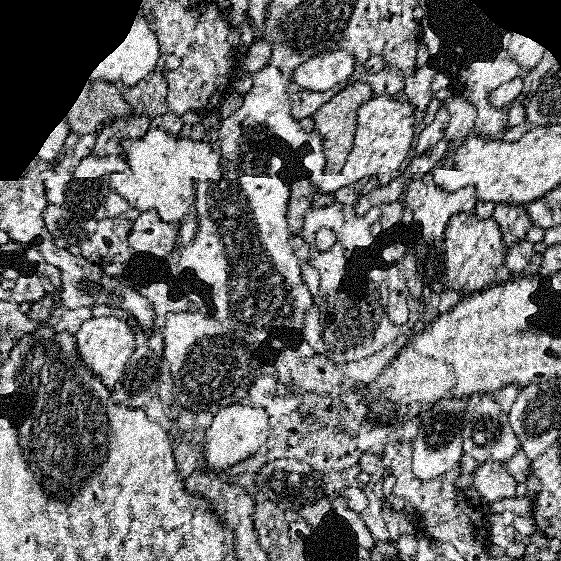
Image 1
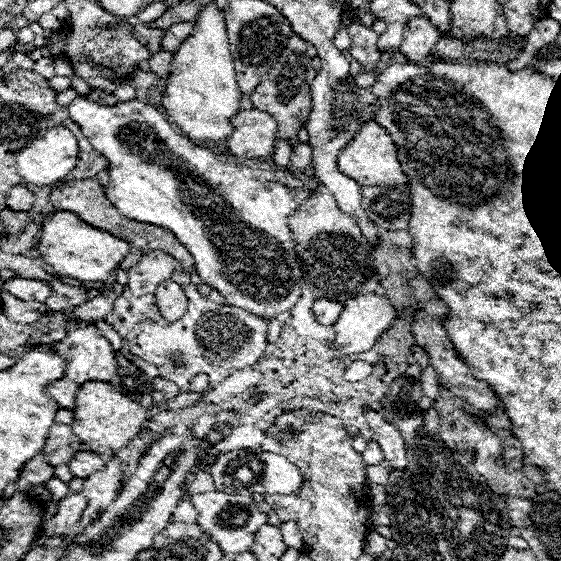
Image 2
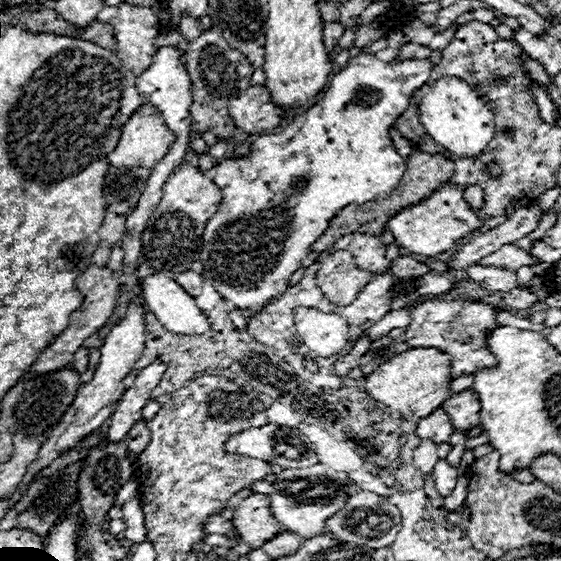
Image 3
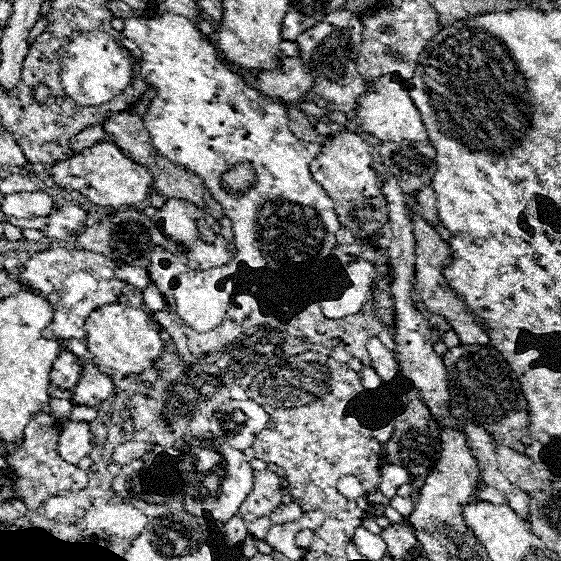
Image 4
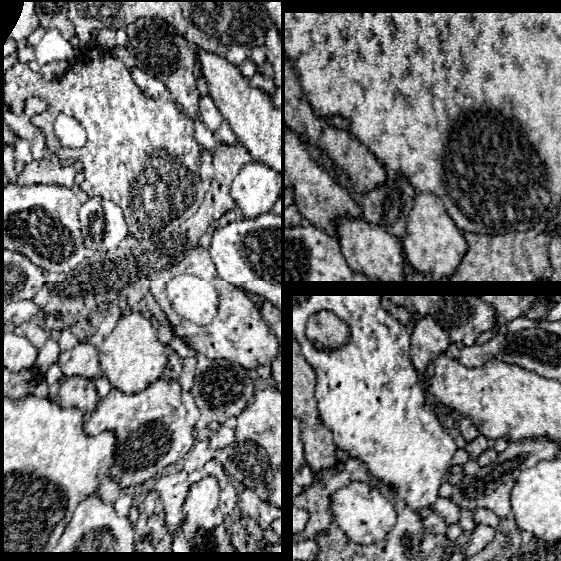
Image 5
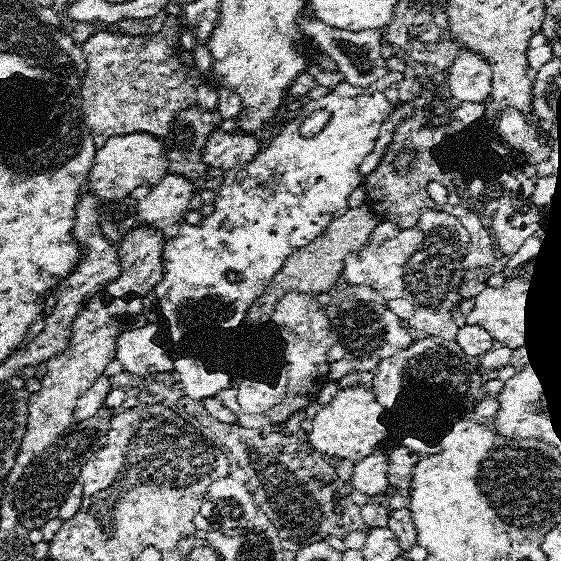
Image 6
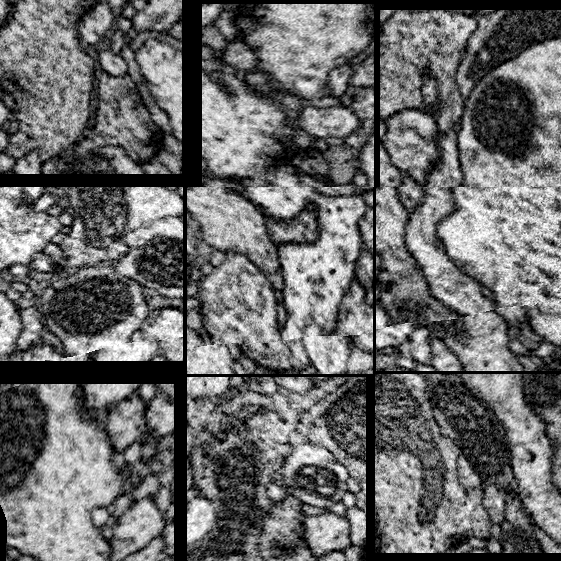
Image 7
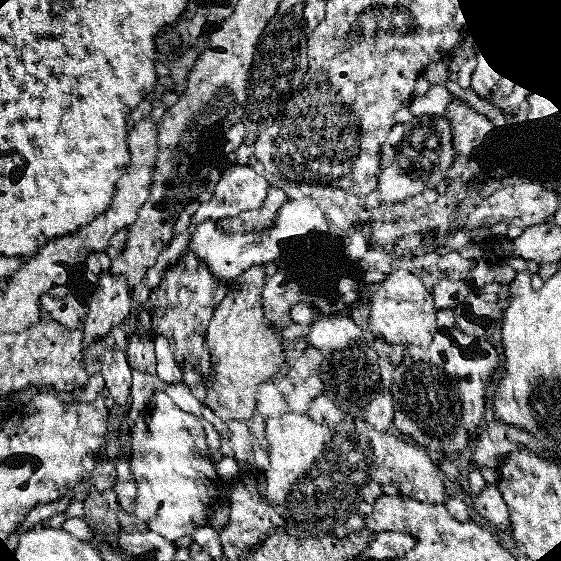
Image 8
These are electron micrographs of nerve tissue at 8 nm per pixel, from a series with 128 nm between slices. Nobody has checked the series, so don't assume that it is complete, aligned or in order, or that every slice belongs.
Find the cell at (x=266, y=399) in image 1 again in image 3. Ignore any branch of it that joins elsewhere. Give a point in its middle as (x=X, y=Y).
(x=191, y=282)

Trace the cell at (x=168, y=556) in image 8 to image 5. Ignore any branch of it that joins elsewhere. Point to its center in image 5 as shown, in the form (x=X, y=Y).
(x=489, y=489)

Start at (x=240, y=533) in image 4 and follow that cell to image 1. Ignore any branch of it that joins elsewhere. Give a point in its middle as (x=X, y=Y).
(x=519, y=469)

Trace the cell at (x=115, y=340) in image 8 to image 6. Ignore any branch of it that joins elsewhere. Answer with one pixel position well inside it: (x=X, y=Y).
(x=186, y=137)

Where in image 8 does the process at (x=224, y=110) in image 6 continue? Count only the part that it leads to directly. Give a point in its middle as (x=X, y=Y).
(x=94, y=385)

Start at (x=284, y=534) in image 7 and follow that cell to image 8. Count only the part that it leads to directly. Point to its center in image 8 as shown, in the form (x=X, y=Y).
(x=508, y=93)

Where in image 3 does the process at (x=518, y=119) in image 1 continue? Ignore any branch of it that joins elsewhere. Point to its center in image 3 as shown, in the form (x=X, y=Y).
(x=554, y=316)

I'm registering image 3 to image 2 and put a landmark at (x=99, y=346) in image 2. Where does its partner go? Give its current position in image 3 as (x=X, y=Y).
(x=416, y=316)

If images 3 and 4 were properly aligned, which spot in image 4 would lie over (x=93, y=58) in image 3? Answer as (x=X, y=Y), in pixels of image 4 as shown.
(x=457, y=38)

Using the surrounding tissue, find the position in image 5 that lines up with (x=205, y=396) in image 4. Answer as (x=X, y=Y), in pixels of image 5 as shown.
(x=117, y=266)

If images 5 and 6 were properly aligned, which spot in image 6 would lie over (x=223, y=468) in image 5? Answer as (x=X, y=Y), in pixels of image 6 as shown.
(x=442, y=299)

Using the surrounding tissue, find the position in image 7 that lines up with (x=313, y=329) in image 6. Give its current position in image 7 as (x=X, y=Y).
(x=221, y=276)

